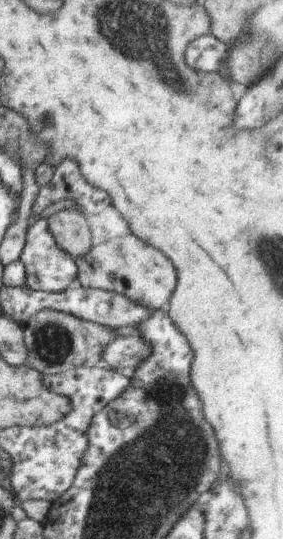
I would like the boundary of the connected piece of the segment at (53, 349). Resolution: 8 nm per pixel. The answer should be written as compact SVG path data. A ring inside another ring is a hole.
M41 309L23 324L23 334L29 351L27 364L41 374L57 374L75 367L102 365L103 349L117 337L115 329L74 317L71 313Z

